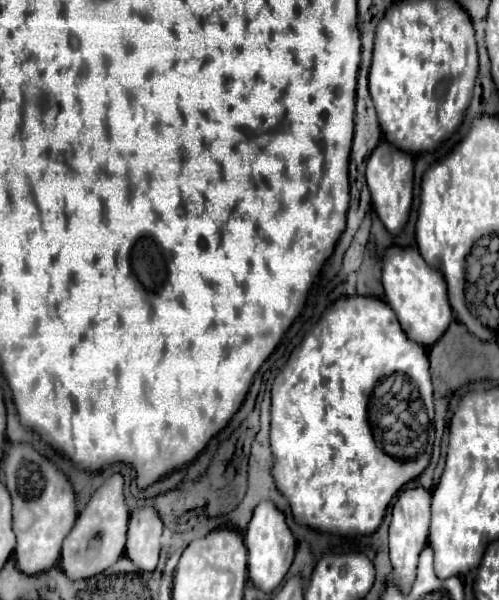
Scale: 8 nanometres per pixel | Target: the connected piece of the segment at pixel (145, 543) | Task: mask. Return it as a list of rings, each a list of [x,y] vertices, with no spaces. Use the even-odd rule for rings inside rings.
[[[139,508],[129,518],[125,556],[141,570],[153,572],[157,568],[161,550],[163,522],[155,508]]]

